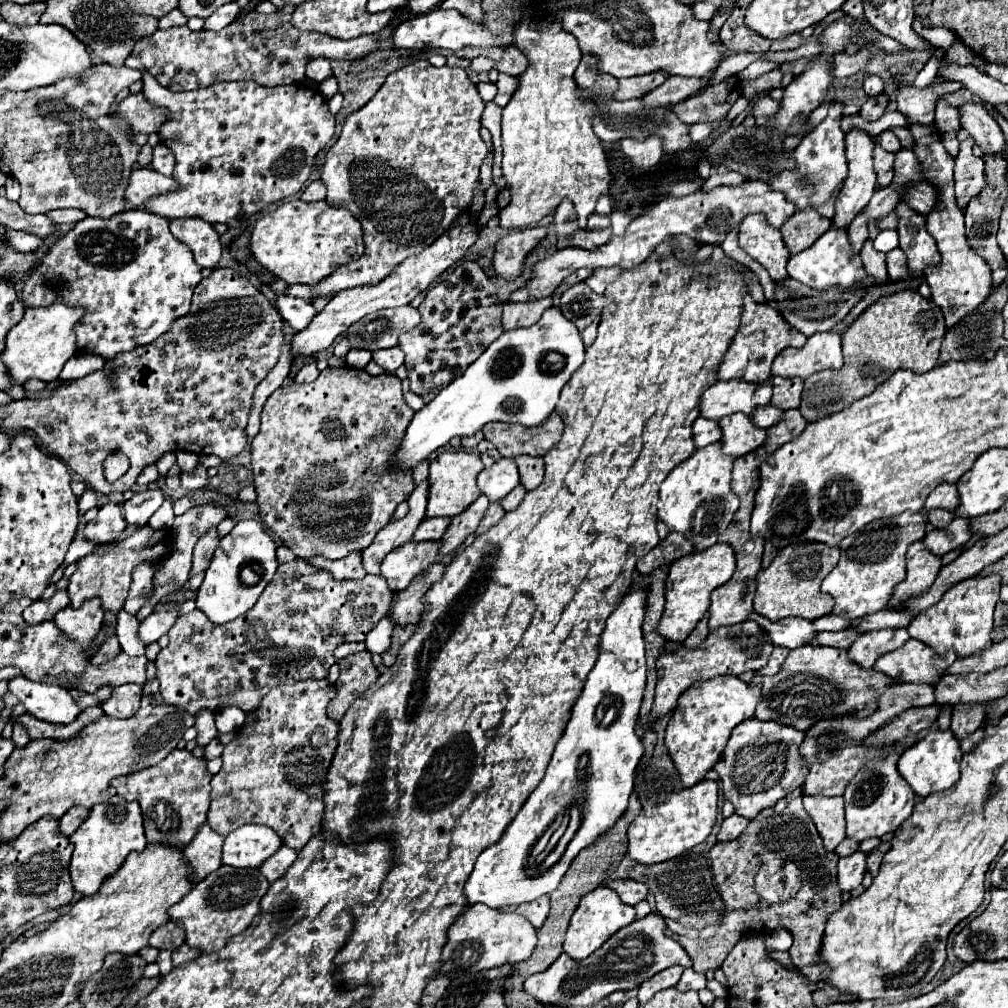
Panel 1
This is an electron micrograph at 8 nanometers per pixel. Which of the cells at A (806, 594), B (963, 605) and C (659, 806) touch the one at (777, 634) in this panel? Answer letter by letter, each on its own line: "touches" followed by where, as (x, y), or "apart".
A: touches (782, 620)
B: apart
C: apart

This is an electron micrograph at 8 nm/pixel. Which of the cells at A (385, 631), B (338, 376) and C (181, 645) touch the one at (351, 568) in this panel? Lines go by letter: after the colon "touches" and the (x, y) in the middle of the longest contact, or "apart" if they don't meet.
A: apart
B: touches (333, 559)
C: touches (331, 573)

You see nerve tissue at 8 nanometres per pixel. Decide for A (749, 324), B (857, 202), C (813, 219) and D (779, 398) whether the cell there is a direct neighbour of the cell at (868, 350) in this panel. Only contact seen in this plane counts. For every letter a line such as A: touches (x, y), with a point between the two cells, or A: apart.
A: apart
B: apart
C: apart
D: touches (801, 394)

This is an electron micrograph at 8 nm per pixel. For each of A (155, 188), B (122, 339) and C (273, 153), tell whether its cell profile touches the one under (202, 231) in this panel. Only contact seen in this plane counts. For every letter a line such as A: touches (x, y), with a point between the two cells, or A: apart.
A: apart
B: touches (184, 245)
C: touches (193, 216)

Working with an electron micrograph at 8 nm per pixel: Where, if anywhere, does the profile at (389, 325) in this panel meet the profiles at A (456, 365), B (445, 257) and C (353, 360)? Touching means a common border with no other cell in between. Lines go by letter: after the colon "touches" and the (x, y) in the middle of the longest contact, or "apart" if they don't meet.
A: touches (412, 328)
B: touches (375, 311)
C: touches (362, 348)

